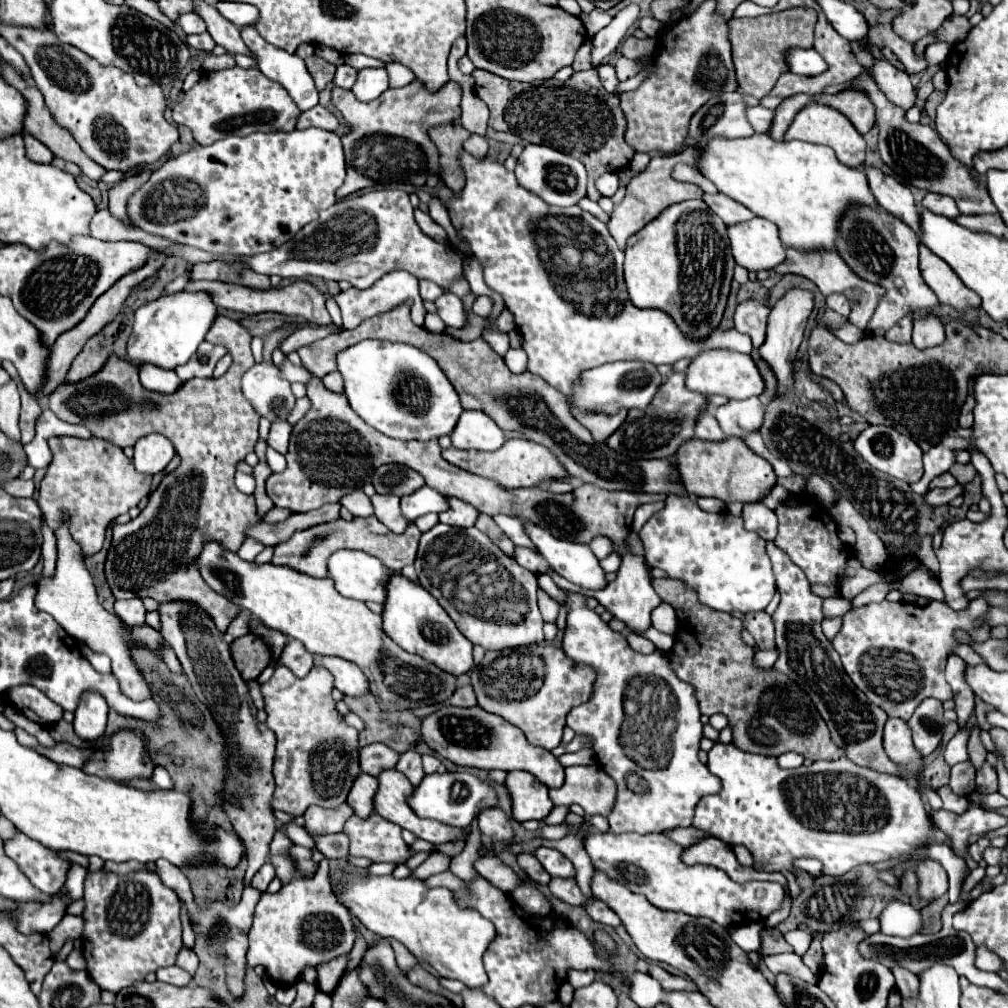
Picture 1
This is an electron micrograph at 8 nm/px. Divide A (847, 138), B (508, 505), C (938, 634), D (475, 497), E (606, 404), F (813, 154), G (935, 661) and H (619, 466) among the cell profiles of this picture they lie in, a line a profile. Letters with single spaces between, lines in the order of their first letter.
A
B D
C G
E
F
H

